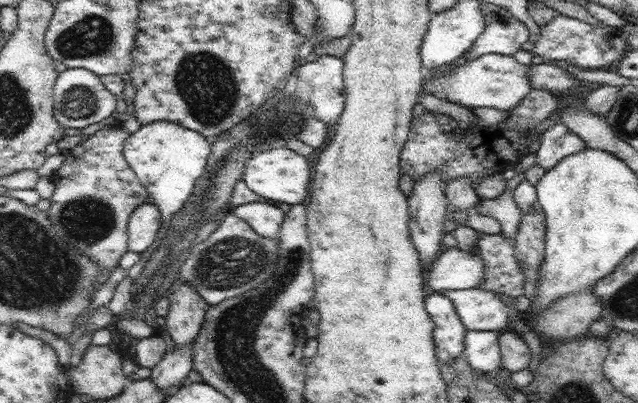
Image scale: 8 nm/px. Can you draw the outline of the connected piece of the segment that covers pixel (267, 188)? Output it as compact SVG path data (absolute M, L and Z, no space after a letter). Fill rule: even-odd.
M288 147L254 152L247 161L241 179L251 191L262 198L280 201L289 206L303 203L308 196L313 174L313 166L303 155Z

